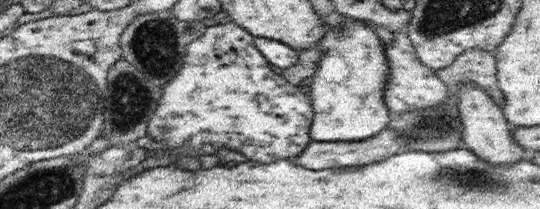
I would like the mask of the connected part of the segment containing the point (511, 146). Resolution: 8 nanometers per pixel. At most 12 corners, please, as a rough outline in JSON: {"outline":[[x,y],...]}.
{"outline":[[458,88],[464,147],[495,166],[524,149],[483,88]]}

